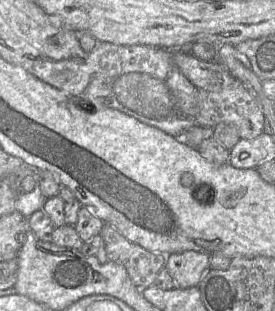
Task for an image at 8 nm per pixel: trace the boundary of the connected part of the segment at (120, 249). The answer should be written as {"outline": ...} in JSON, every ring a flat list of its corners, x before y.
{"outline":[[104,224,100,235,107,260,122,264,136,287,145,289,154,284,157,274,165,267,168,254,144,249,109,224]]}

